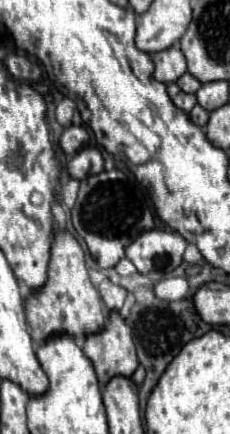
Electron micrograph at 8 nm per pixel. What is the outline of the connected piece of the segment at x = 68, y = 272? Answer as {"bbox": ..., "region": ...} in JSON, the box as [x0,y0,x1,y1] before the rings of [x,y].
{"bbox":[25,226,105,344],"region":[[[55,226],[47,282],[43,284],[43,288],[31,292],[25,298],[25,310],[27,310],[27,324],[31,328],[31,338],[37,344],[45,342],[45,338],[49,338],[59,330],[65,330],[73,336],[85,336],[85,330],[97,330],[97,326],[105,322],[99,292],[89,280],[83,248],[69,230],[59,230]]]}

